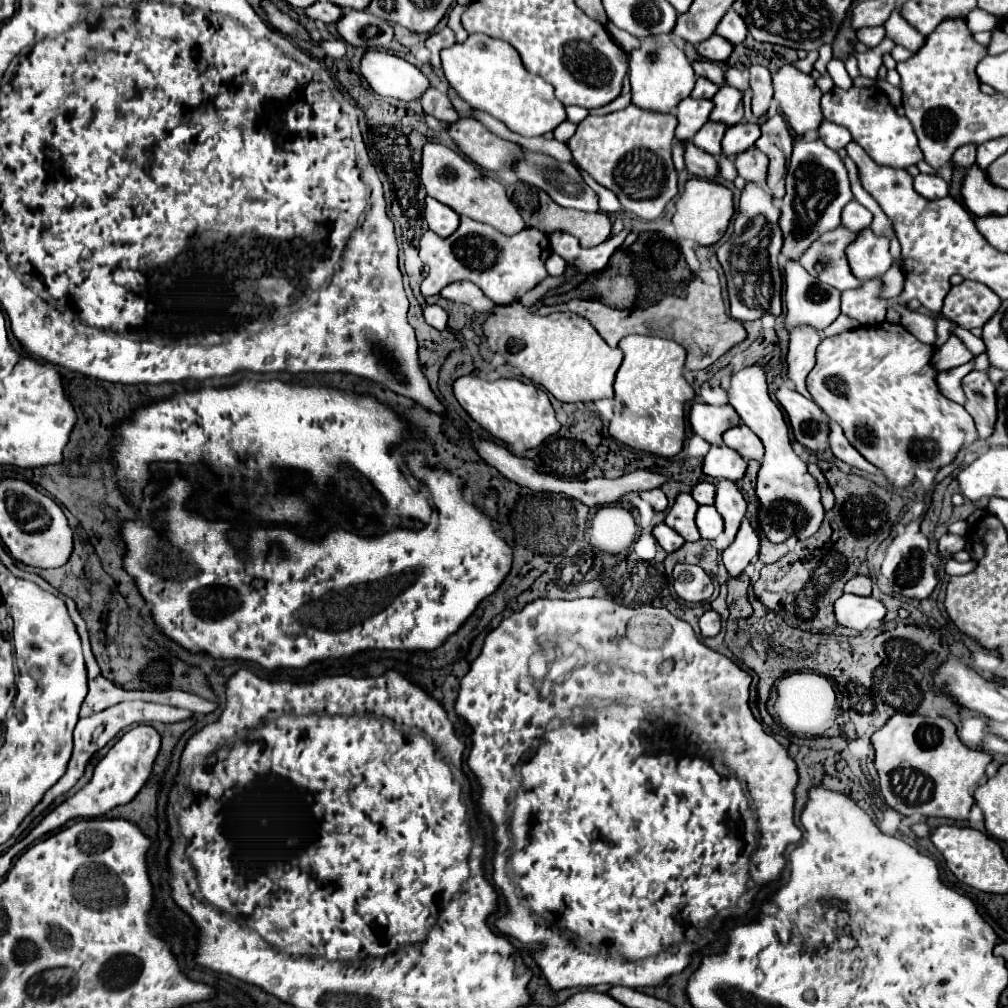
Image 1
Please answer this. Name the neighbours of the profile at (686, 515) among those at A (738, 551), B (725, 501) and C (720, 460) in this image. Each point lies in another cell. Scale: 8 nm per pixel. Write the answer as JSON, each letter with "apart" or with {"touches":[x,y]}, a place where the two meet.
{"A":"apart","B":"apart","C":"apart"}

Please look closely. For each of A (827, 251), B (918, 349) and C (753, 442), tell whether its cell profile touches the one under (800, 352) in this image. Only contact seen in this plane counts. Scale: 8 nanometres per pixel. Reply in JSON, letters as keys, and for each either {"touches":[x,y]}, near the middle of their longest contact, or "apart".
{"A":"apart","B":{"touches":[812,368]},"C":"apart"}

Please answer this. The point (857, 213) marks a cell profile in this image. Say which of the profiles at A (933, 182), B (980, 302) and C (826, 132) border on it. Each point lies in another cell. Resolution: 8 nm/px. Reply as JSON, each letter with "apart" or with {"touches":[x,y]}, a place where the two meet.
{"A":"apart","B":"apart","C":"apart"}

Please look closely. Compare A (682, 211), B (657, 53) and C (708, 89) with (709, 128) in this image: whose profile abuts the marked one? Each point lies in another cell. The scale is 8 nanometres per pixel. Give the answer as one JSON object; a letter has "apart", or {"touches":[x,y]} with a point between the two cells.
{"A":"apart","B":"apart","C":"apart"}

